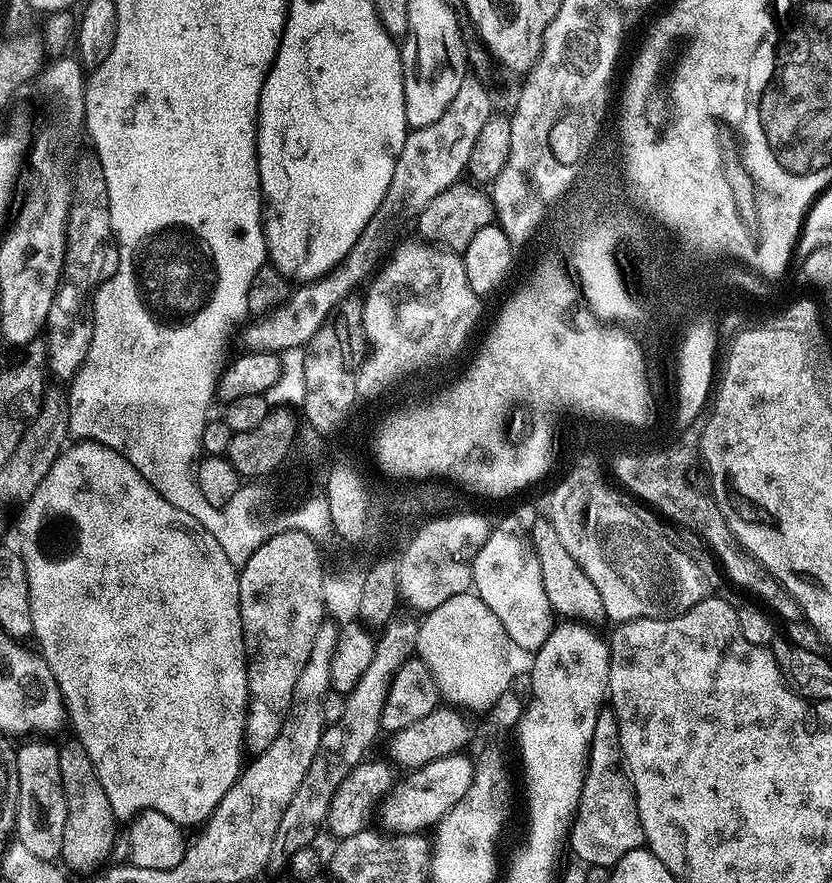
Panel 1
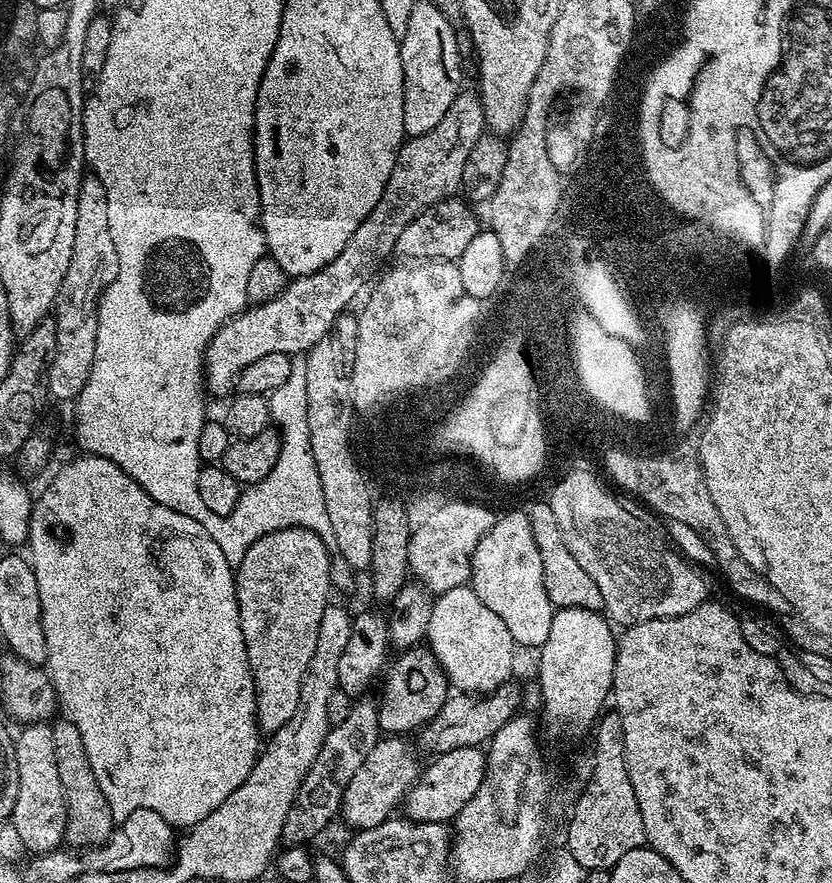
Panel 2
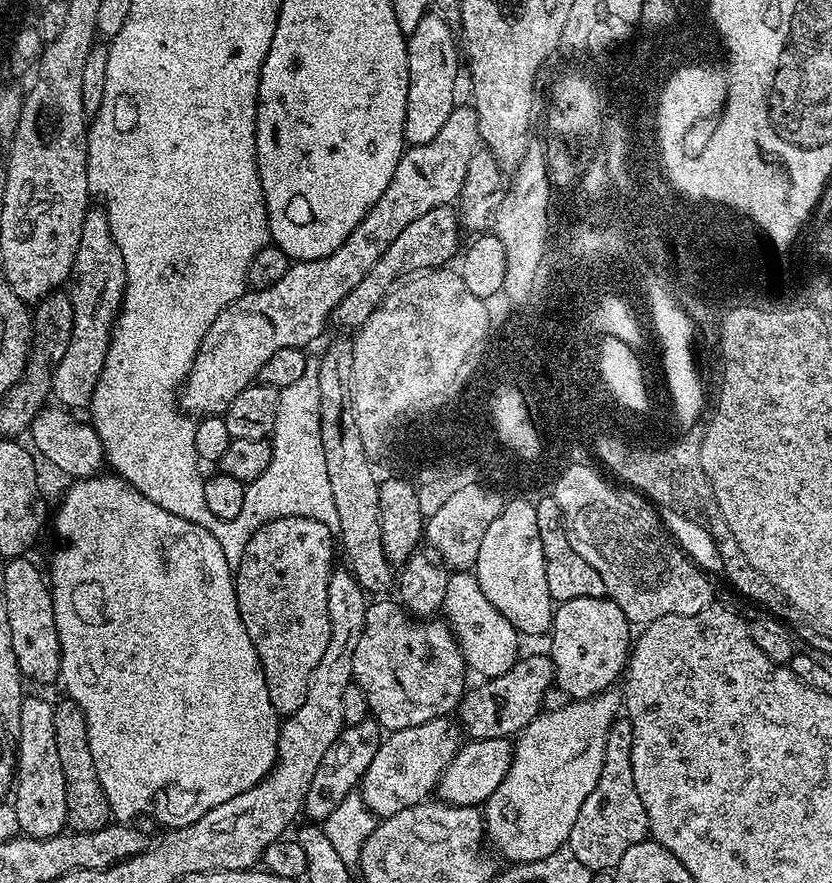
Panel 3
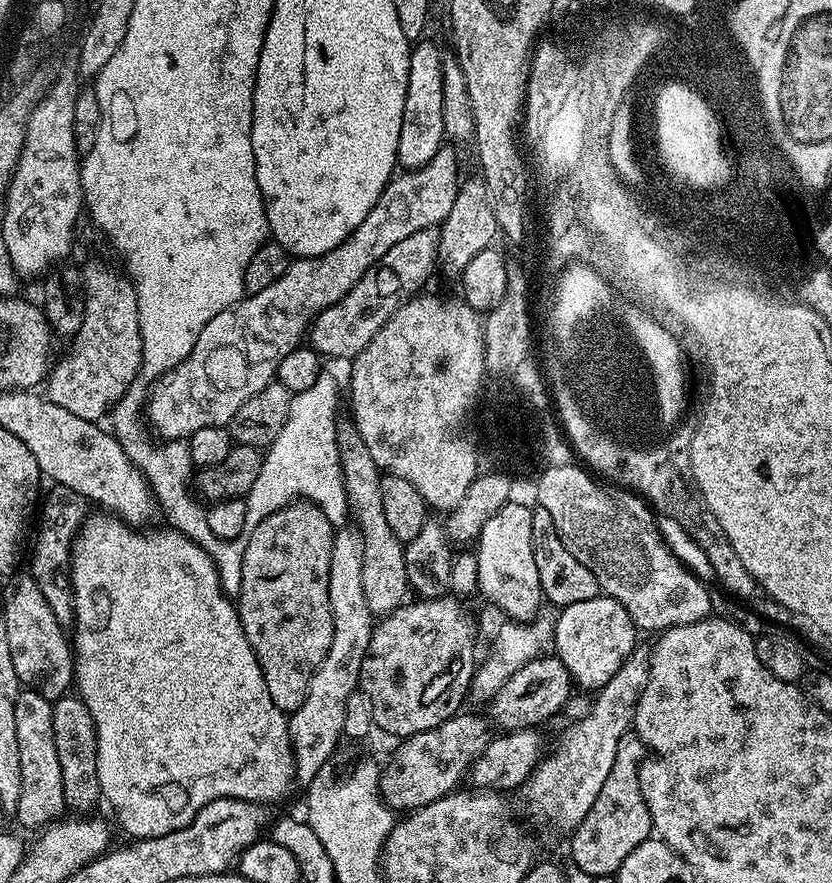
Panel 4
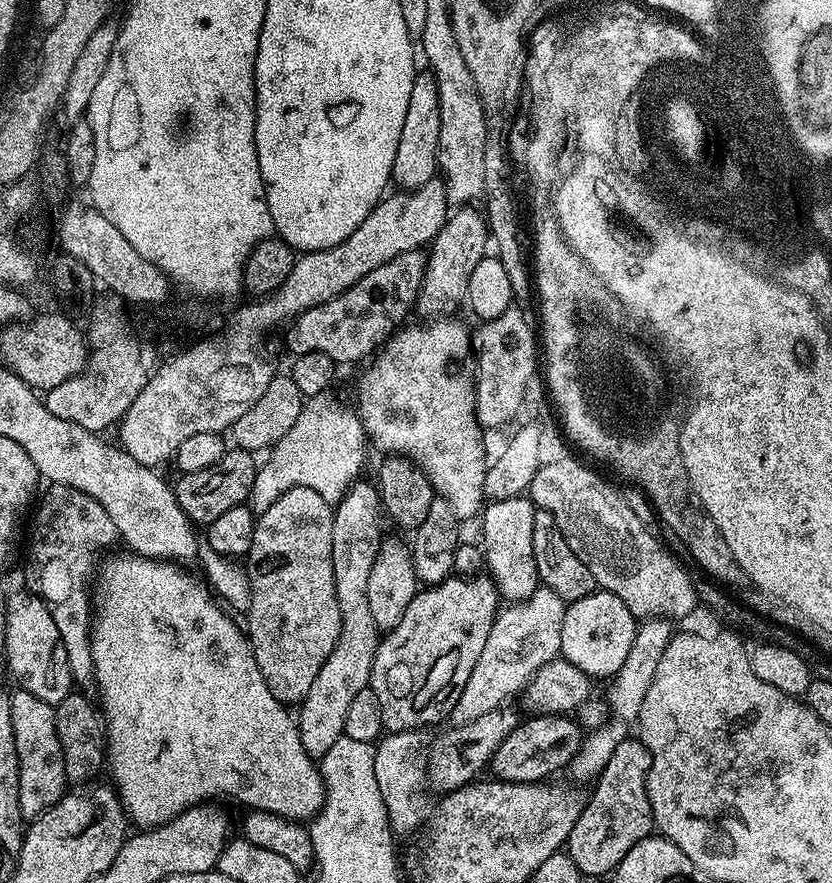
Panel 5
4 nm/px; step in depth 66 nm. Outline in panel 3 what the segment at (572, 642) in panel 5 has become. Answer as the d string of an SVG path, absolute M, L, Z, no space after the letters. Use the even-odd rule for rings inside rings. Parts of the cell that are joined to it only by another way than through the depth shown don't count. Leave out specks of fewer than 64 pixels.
M591 596L590 598L574 598L565 600L553 611L552 627L550 637L552 636L552 670L554 673L554 684L558 689L568 695L572 700L588 700L599 692L609 691L612 684L621 679L628 662L628 653L630 651L630 625L628 620L622 614L622 610L607 598Z

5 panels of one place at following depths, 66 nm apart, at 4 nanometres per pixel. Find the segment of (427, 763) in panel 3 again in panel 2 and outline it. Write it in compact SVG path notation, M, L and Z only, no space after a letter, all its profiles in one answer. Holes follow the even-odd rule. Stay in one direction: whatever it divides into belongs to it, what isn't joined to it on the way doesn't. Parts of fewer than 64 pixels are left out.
M388 734L381 738L374 750L366 754L366 762L362 762L358 774L354 774L354 778L350 778L350 782L344 787L339 815L352 830L373 828L383 820L389 819L395 813L392 811L401 807L404 797L421 775L422 764L416 761L417 753L410 752L404 740L407 739L396 734Z

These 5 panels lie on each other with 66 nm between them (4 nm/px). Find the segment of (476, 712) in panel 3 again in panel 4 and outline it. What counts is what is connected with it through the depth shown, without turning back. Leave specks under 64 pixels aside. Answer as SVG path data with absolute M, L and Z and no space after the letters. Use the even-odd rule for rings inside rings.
M541 654L526 662L526 666L514 670L512 677L502 682L492 699L487 701L486 716L497 729L504 732L517 732L523 728L539 729L540 724L546 723L551 716L558 715L567 706L572 692L574 693L572 675L566 666L562 666L554 654Z

